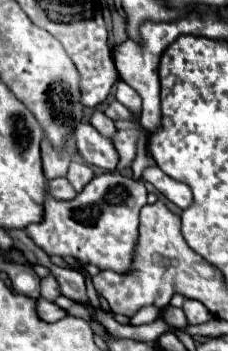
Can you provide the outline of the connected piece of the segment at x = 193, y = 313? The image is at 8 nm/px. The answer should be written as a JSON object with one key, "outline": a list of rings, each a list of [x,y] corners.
{"outline":[[[185,300],[183,312],[187,316],[187,324],[193,324],[193,326],[211,320],[211,312],[203,304],[199,304],[197,300]]]}

